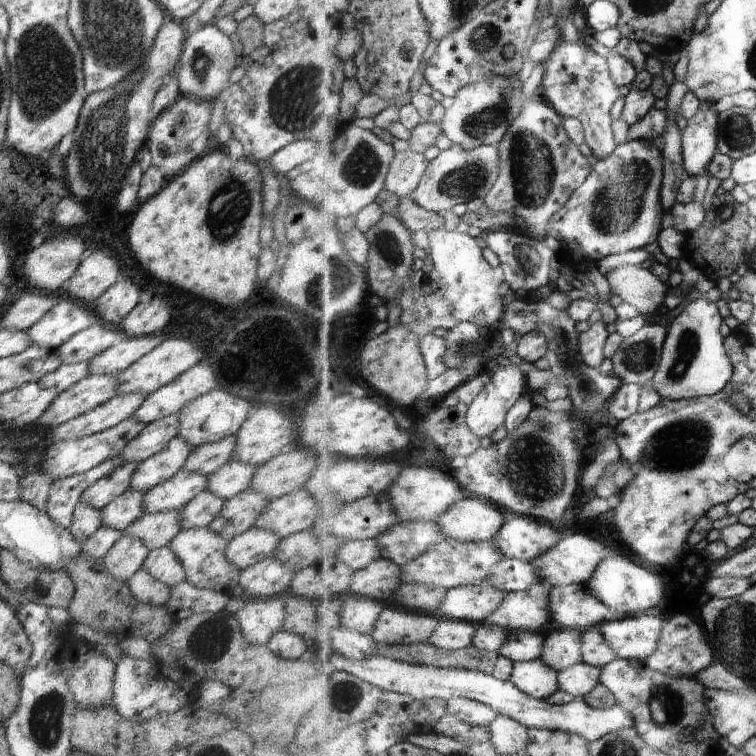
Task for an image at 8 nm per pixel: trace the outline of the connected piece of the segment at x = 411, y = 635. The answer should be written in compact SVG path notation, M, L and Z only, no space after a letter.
M386 608L376 626L378 626L374 632L376 642L388 646L422 642L424 646L428 646L434 630L438 630L440 626L440 618L430 614L410 612L404 608Z

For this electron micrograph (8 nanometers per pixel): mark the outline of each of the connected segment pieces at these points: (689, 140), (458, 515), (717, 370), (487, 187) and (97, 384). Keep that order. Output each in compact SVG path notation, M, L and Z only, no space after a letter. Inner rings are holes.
M704 108L689 120L686 134L683 134L686 168L695 176L704 174L719 152L718 118L706 118L702 112Z
M469 496L448 509L437 522L446 537L482 542L492 541L501 532L506 516L496 506Z
M702 280L698 284L698 290L702 292L702 298L692 300L686 308L684 314L678 316L678 320L669 322L668 328L670 336L663 350L664 360L661 360L660 372L652 379L652 388L664 396L663 400L684 400L684 398L698 398L698 396L712 396L722 392L732 376L734 376L733 358L726 348L722 326L724 318L720 314L720 308L716 304L717 300L710 300L708 294L712 288L717 288L717 284L712 284L708 280ZM672 326L672 330L670 330Z
M454 144L449 150L429 165L424 180L414 192L414 200L426 210L434 213L448 214L456 204L472 202L474 198L486 198L494 184L498 182L498 166L500 166L500 150L494 146L482 146L476 150L466 150Z
M88 375L59 394L37 420L46 428L56 428L108 402L116 391L116 375Z

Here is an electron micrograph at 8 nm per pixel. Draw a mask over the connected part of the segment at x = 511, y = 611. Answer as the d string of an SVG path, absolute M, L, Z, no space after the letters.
M536 584L526 592L512 592L506 602L502 602L500 610L494 612L488 624L498 624L508 630L542 630L550 622L550 590L544 584Z

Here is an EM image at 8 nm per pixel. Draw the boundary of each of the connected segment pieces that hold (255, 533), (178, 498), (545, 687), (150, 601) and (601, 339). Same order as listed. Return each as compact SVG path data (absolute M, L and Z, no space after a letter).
M253 526L228 542L225 557L230 564L242 570L270 557L279 542L278 535Z
M180 469L172 478L143 494L143 514L180 510L197 494L206 490L207 477Z
M542 660L518 662L515 663L515 668L511 681L535 699L548 700L552 694L560 690L558 672L552 666L548 666L546 670L546 662Z
M141 568L127 580L131 595L141 603L151 607L162 607L170 600L171 588L157 581L150 573Z
M603 321L597 323L588 322L590 328L580 335L580 346L585 363L598 369L606 360L606 342L610 338L610 332Z

